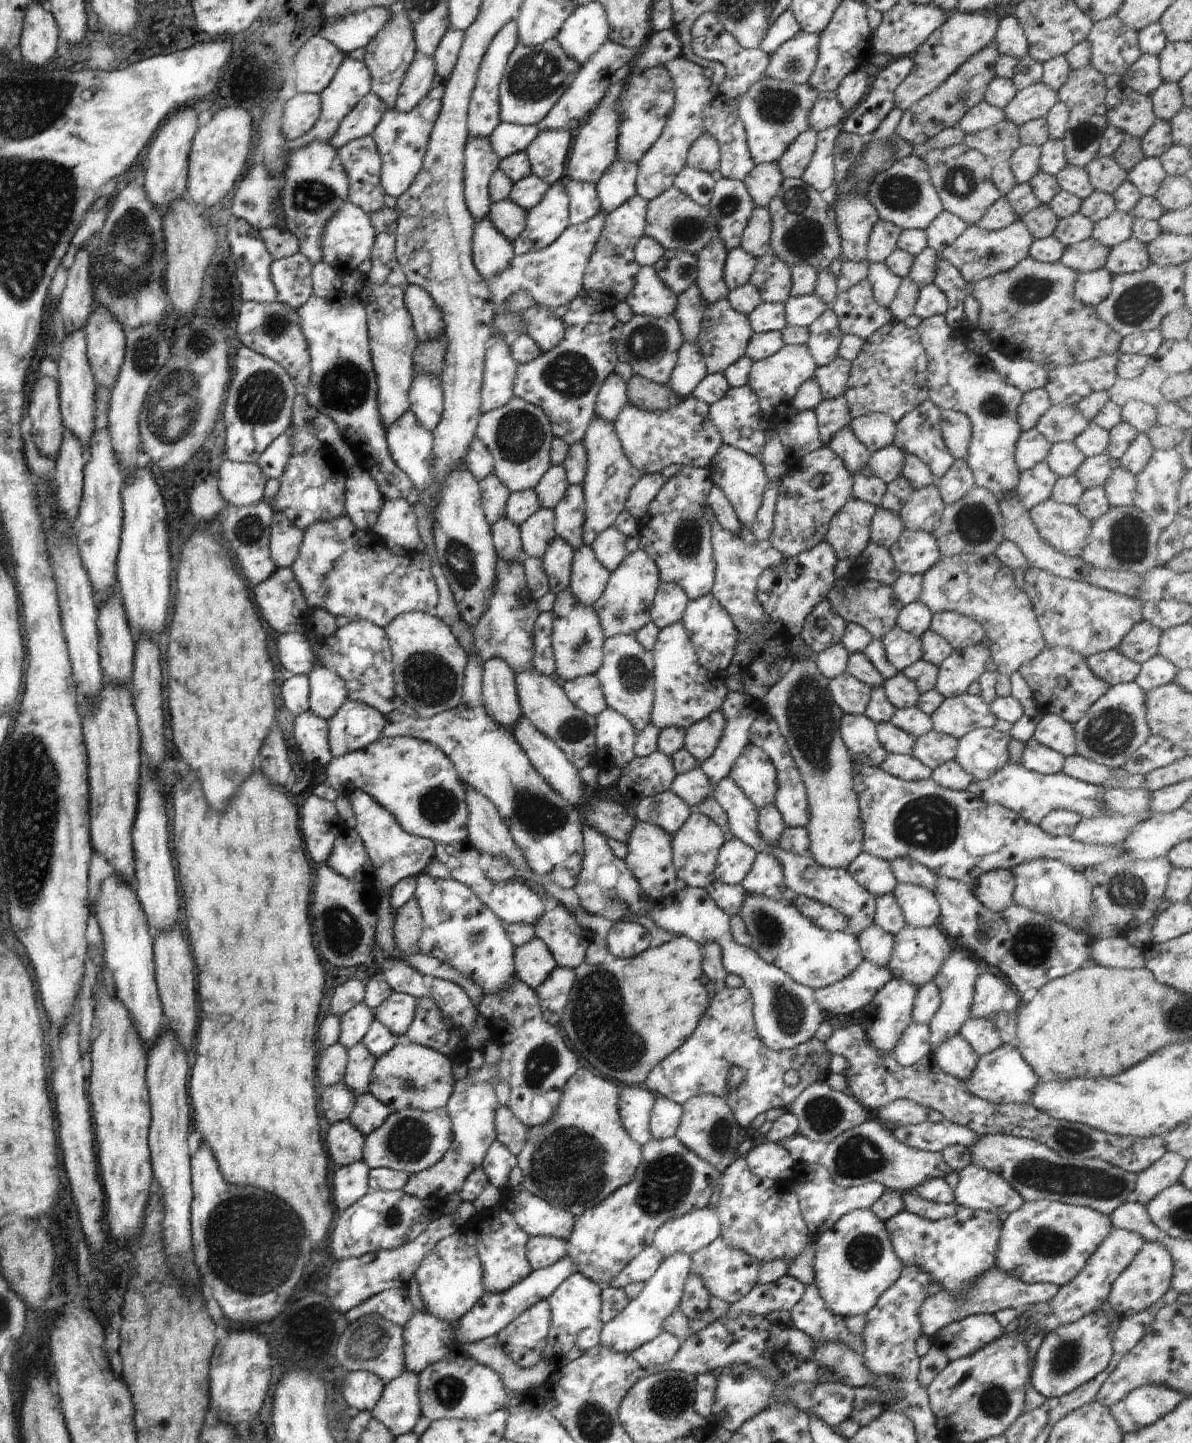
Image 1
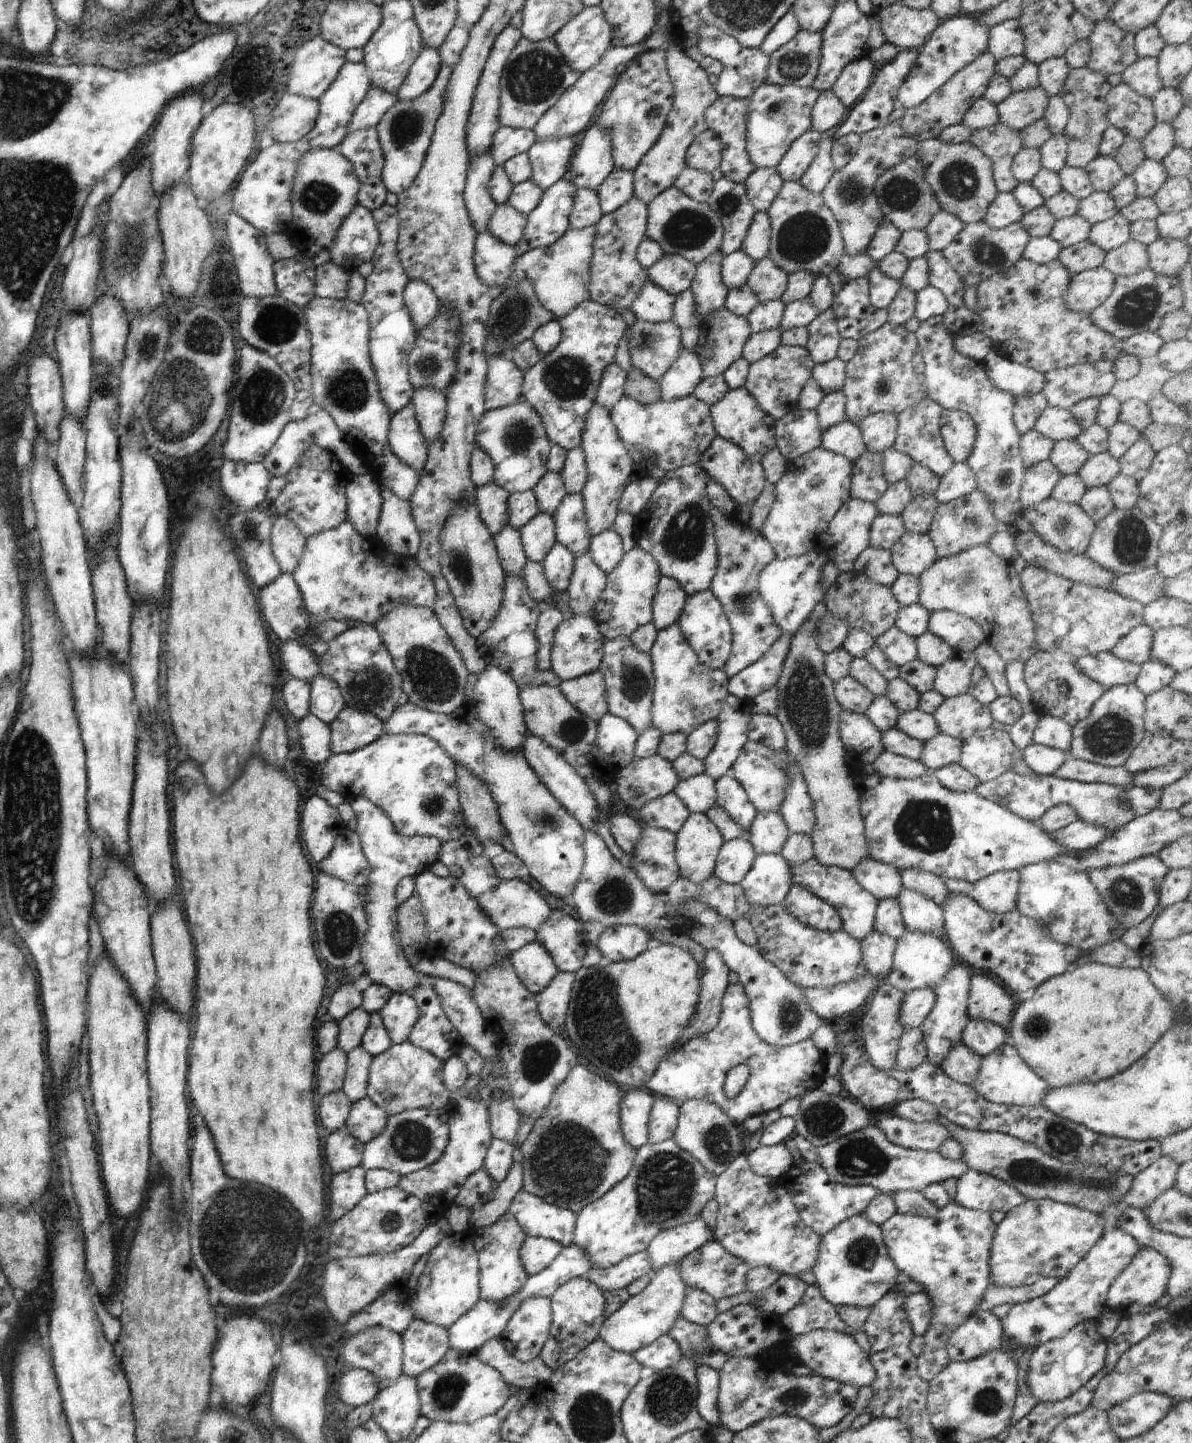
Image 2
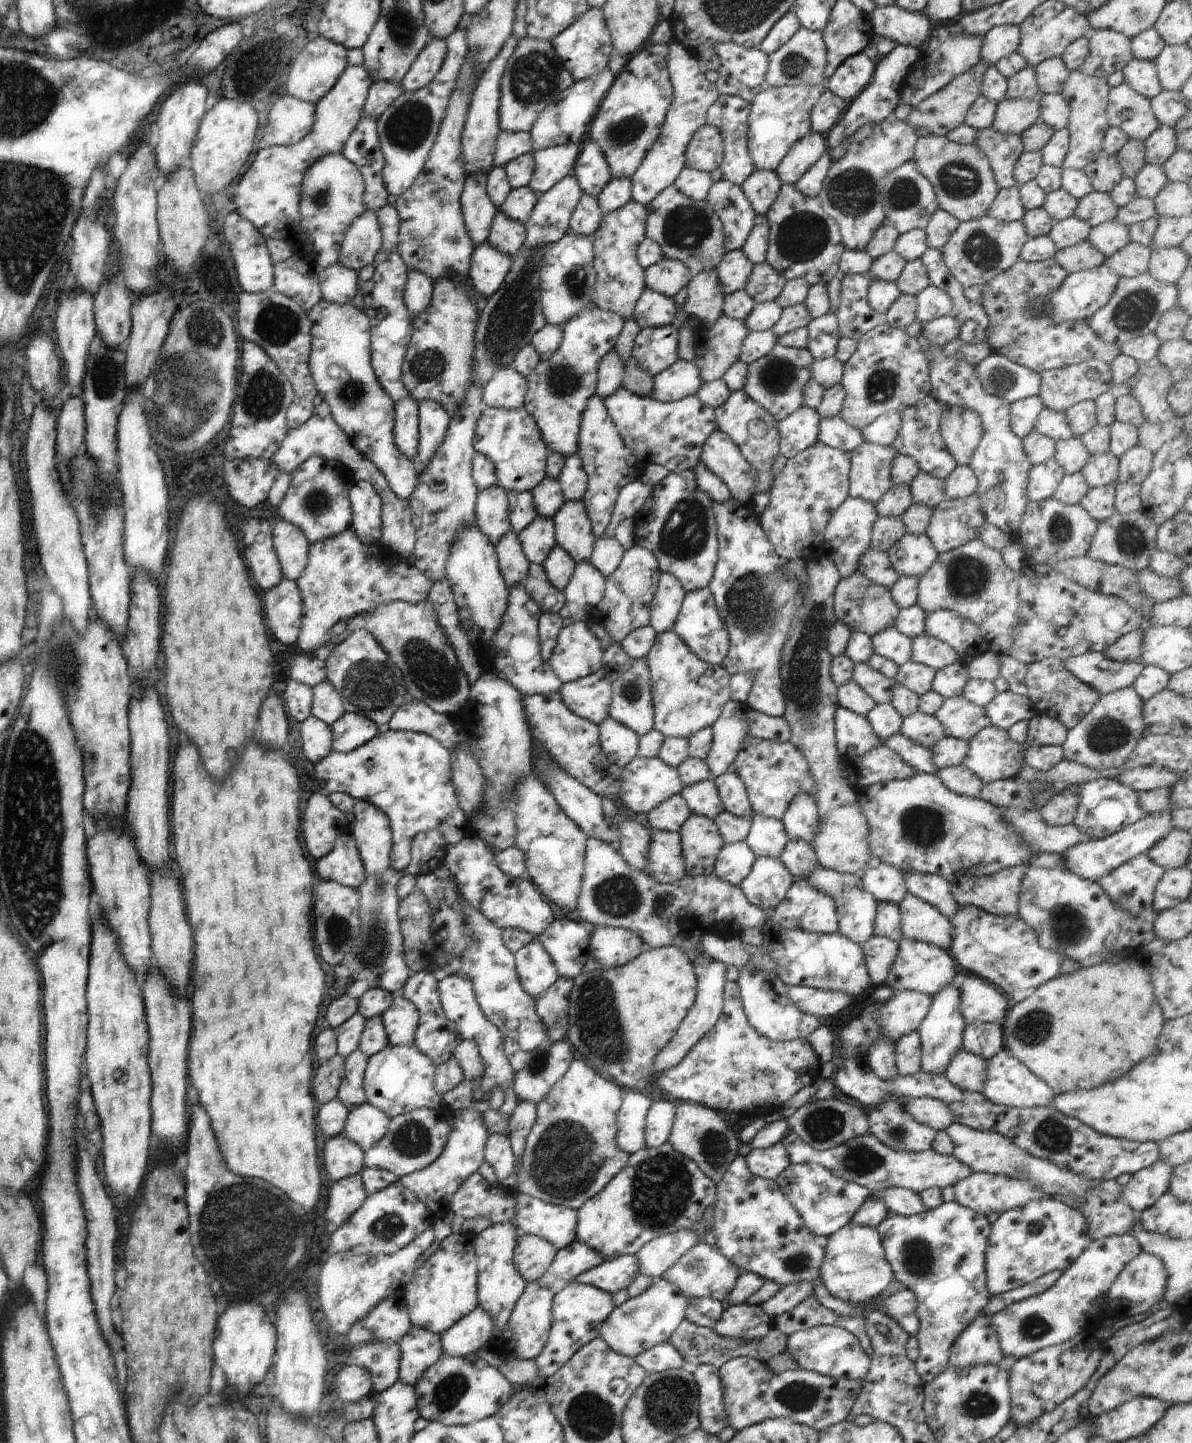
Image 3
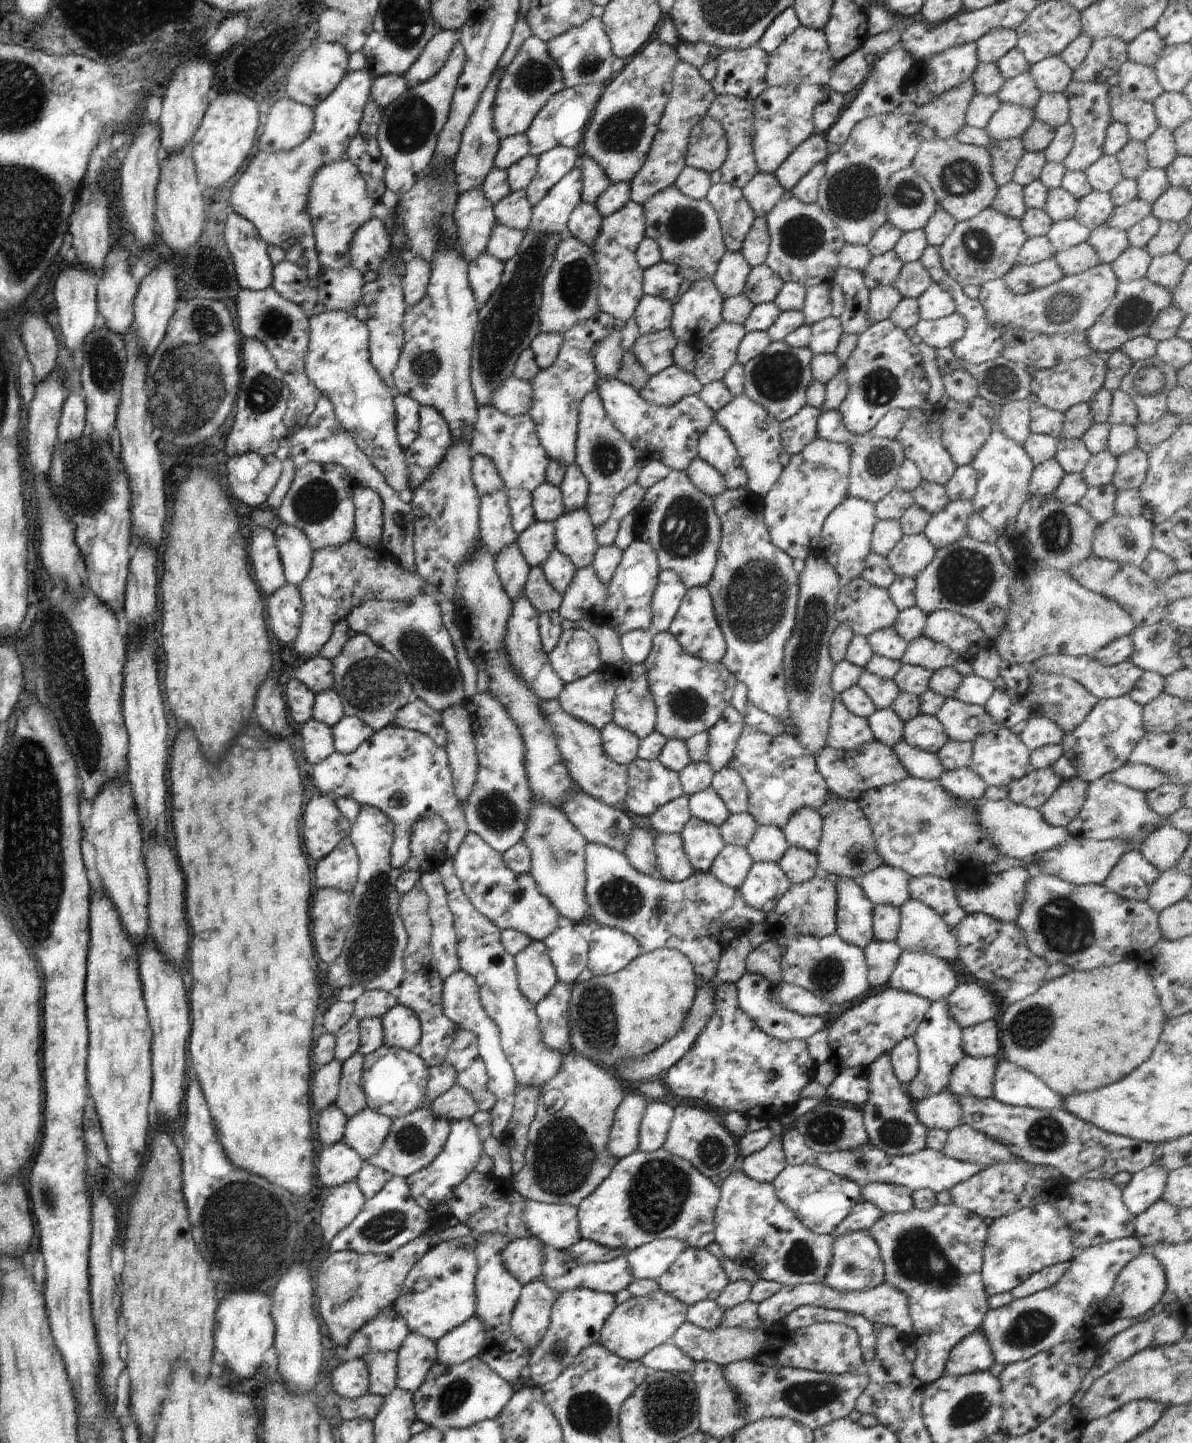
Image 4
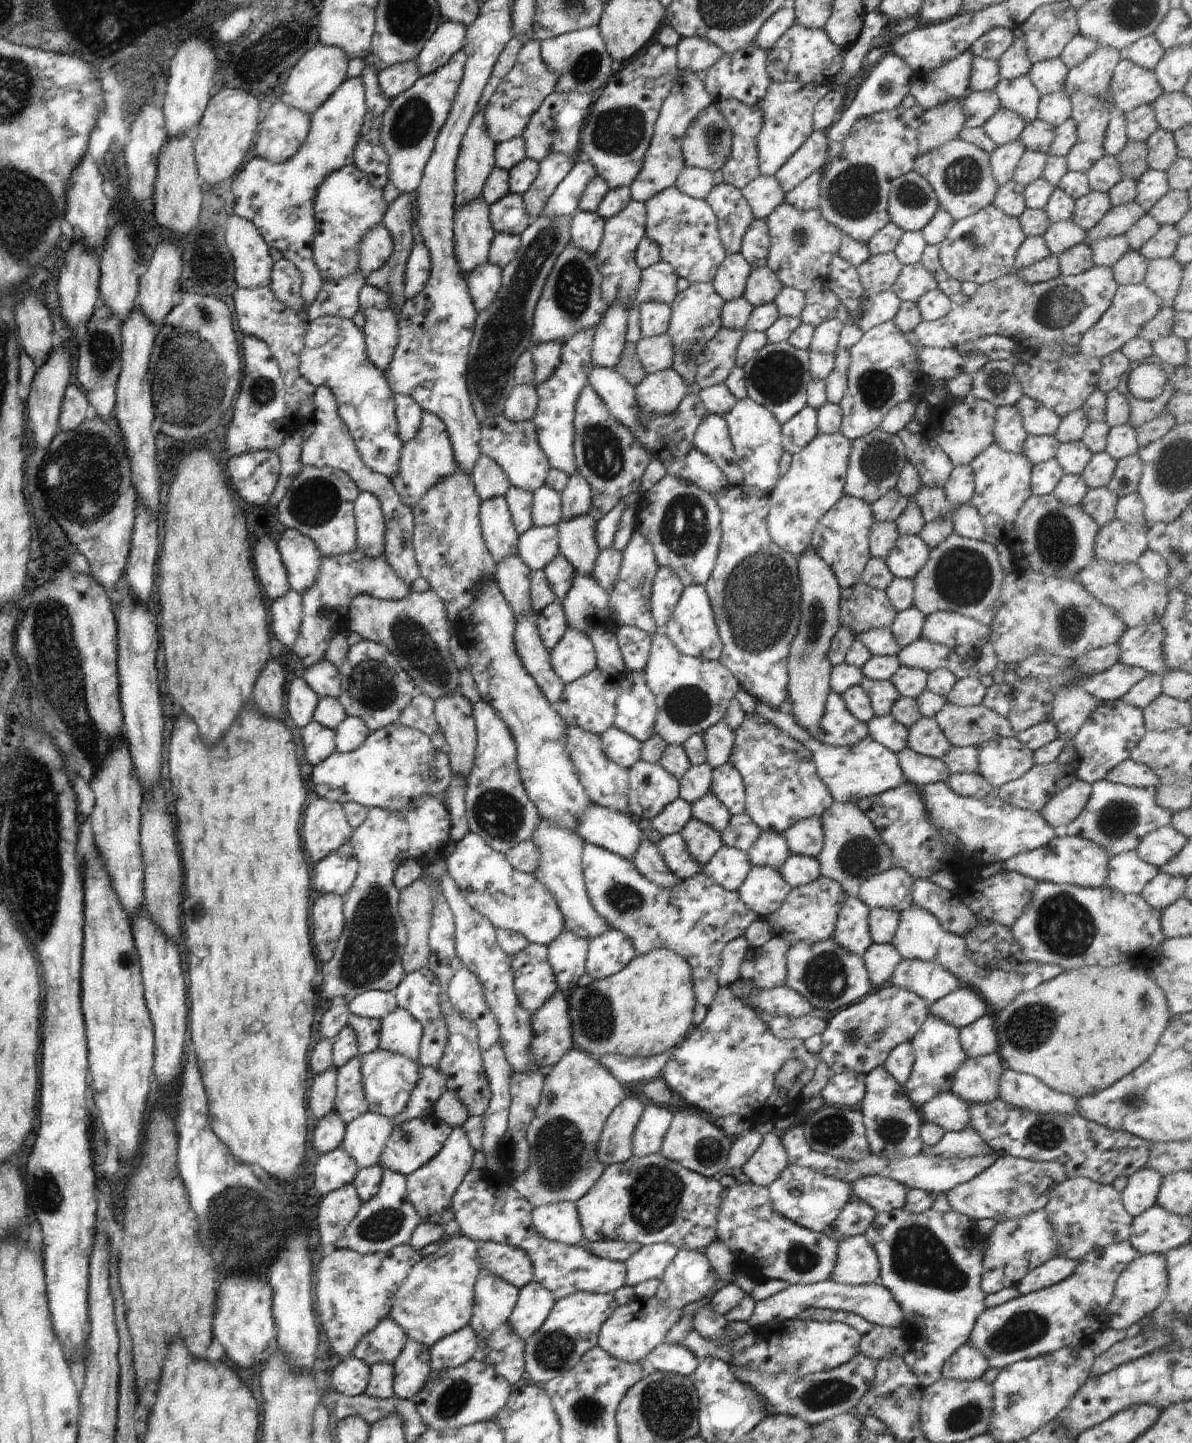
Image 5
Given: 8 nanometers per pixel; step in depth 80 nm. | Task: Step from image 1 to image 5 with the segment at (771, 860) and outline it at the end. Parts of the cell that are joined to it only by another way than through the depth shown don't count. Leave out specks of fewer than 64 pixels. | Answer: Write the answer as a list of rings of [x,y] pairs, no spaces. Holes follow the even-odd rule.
[[[754,865],[737,893],[750,910],[766,918],[783,905],[791,889],[780,871]]]

